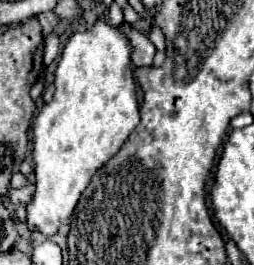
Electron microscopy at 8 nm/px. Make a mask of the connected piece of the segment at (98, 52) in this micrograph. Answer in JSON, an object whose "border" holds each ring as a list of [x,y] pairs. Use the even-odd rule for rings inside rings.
{"border":[[[96,21],[92,29],[74,33],[58,61],[54,85],[54,99],[40,109],[32,125],[36,191],[26,203],[28,229],[46,237],[70,225],[72,211],[92,175],[120,151],[140,123],[130,43],[118,27]]]}

